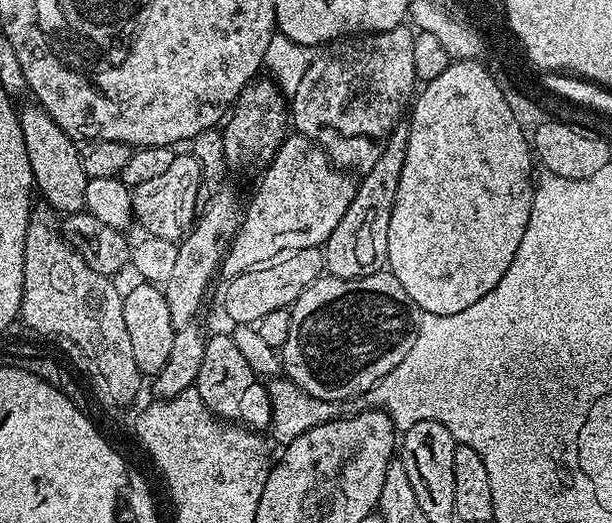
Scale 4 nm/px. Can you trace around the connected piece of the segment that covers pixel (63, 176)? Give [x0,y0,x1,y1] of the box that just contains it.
[19,103,89,215]

